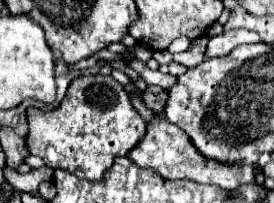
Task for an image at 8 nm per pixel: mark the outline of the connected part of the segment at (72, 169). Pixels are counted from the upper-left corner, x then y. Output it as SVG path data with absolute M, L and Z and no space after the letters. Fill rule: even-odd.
M100 74L76 78L68 86L68 92L60 102L60 106L52 112L28 108L28 126L30 132L26 136L26 148L30 154L40 156L54 170L64 168L66 172L92 182L100 182L104 178L104 172L114 164L114 158L128 156L128 152L142 140L146 132L146 124L142 116L134 110L130 96L124 92L124 86L118 84L112 76L100 76Z

